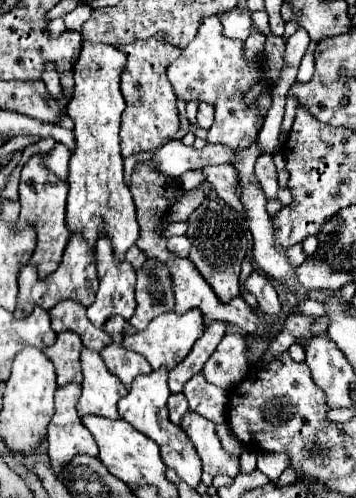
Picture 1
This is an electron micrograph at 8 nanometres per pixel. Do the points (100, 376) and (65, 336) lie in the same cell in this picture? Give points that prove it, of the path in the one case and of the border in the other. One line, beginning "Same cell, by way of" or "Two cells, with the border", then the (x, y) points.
Two cells, with the border (81, 383), (83, 381), (83, 373), (80, 363), (80, 355), (83, 346)

